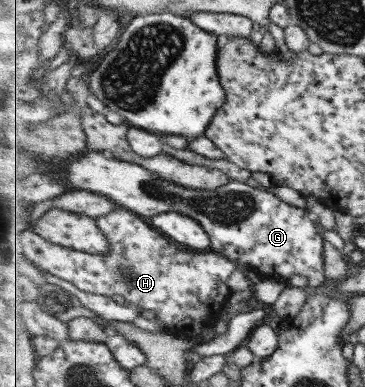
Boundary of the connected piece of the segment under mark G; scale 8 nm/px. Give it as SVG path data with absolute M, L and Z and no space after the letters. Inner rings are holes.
M86 150L79 156L79 158L75 158L67 164L65 179L66 182L68 182L68 185L71 185L72 190L89 190L105 195L107 198L115 201L118 206L126 207L138 215L154 217L165 212L181 212L181 214L187 214L187 216L195 218L195 220L197 220L197 222L199 222L199 224L201 224L201 226L203 226L203 228L205 228L205 230L208 232L212 239L211 250L221 252L223 256L229 256L232 261L236 260L238 263L245 265L247 268L257 271L258 274L266 276L266 278L284 282L287 287L296 283L301 283L300 280L302 280L302 278L307 278L307 286L309 289L312 286L319 286L319 284L323 284L323 280L325 280L325 242L323 242L323 238L317 230L315 222L313 222L313 215L311 215L311 212L309 212L306 208L296 208L295 206L291 206L291 204L287 204L287 202L283 202L281 198L277 198L277 196L275 196L275 194L269 189L267 190L259 187L253 188L253 186L249 186L249 184L245 184L243 181L232 181L225 187L220 187L215 190L186 188L181 184L170 182L169 180L166 180L166 178L164 180L163 177L159 177L157 173L153 173L151 169L147 169L143 167L143 165L135 163L135 161L124 161L117 158L110 158L109 156L103 154L103 152L93 150Z

